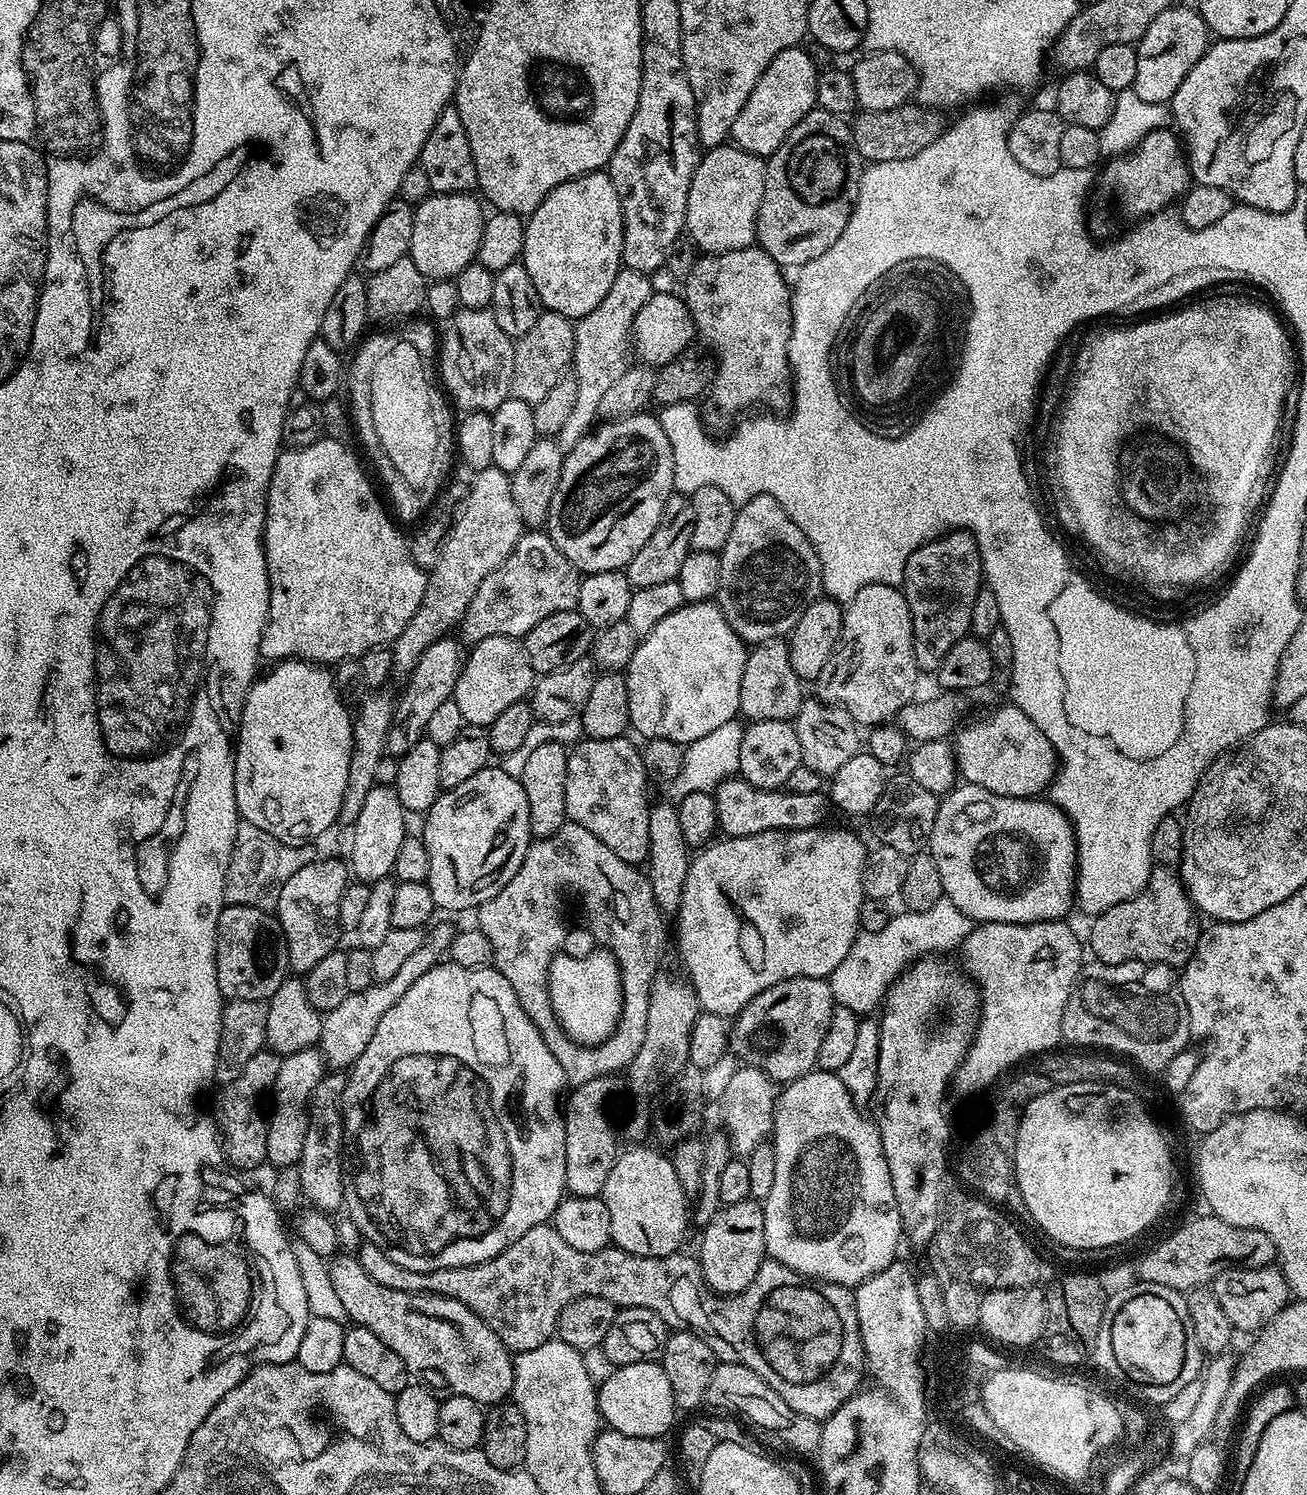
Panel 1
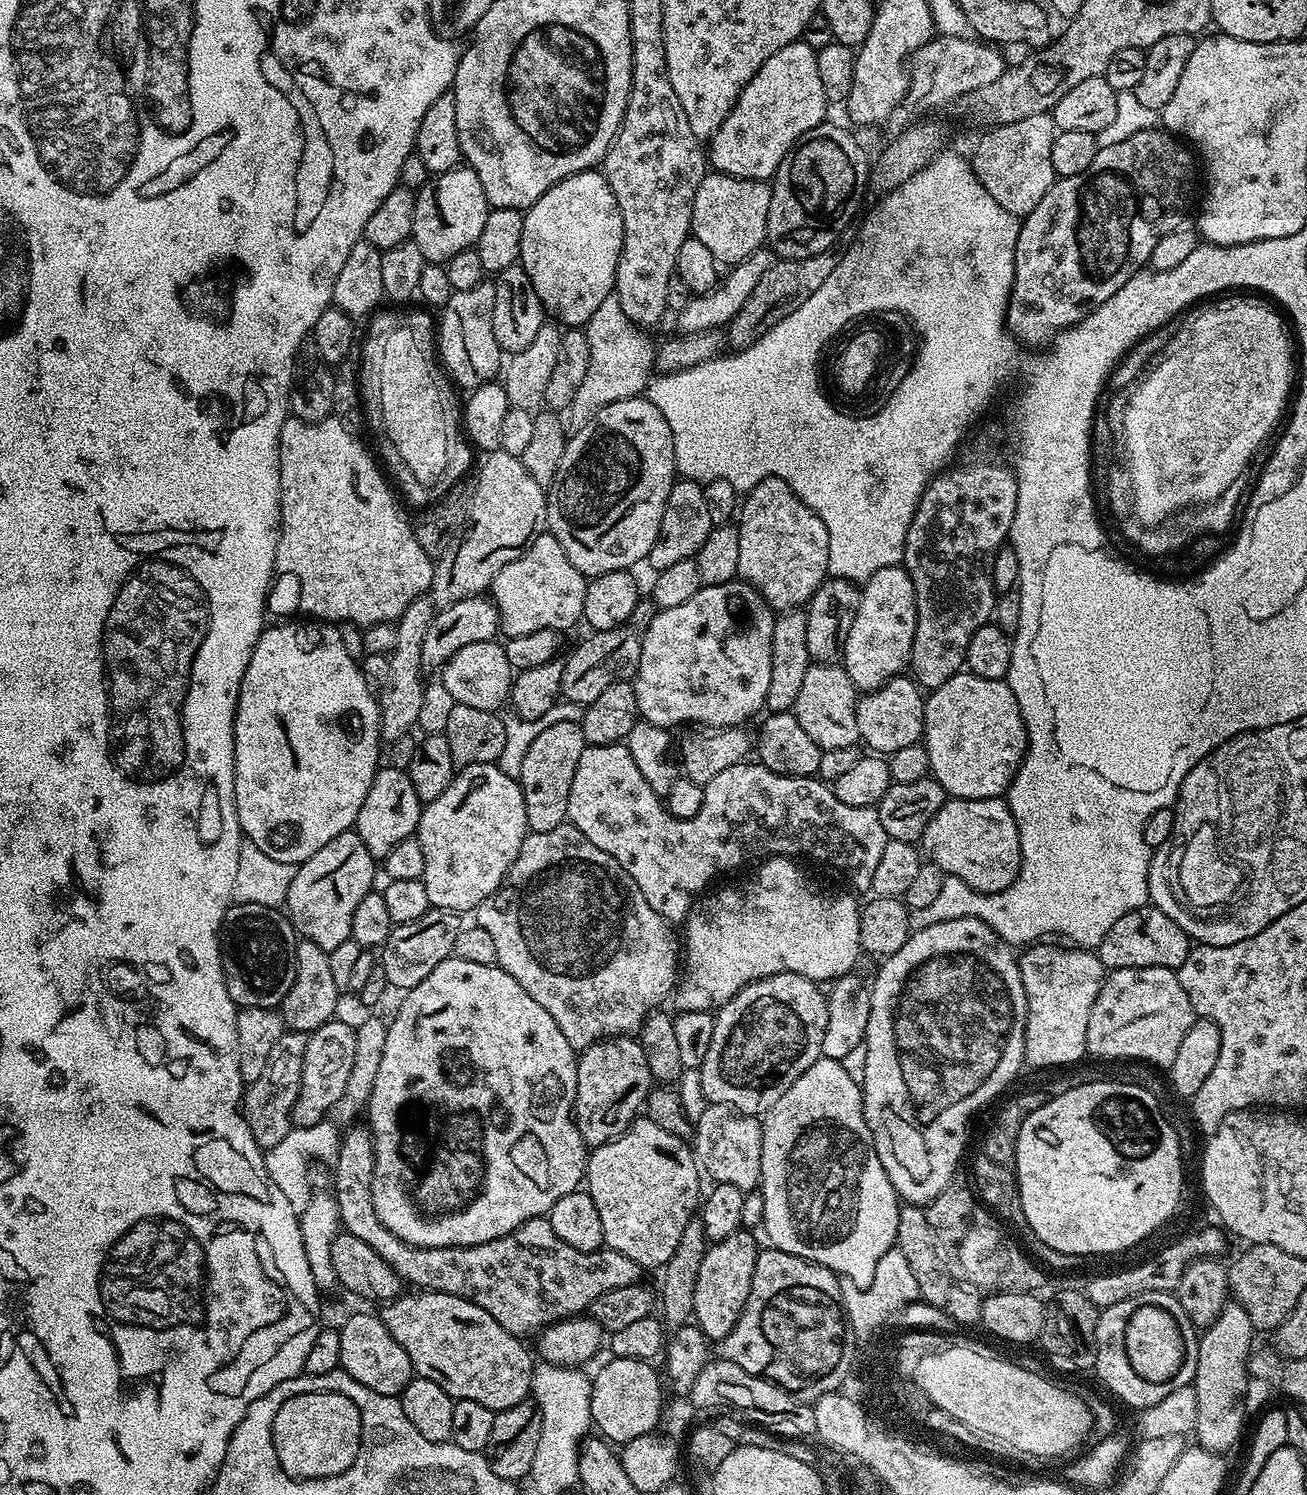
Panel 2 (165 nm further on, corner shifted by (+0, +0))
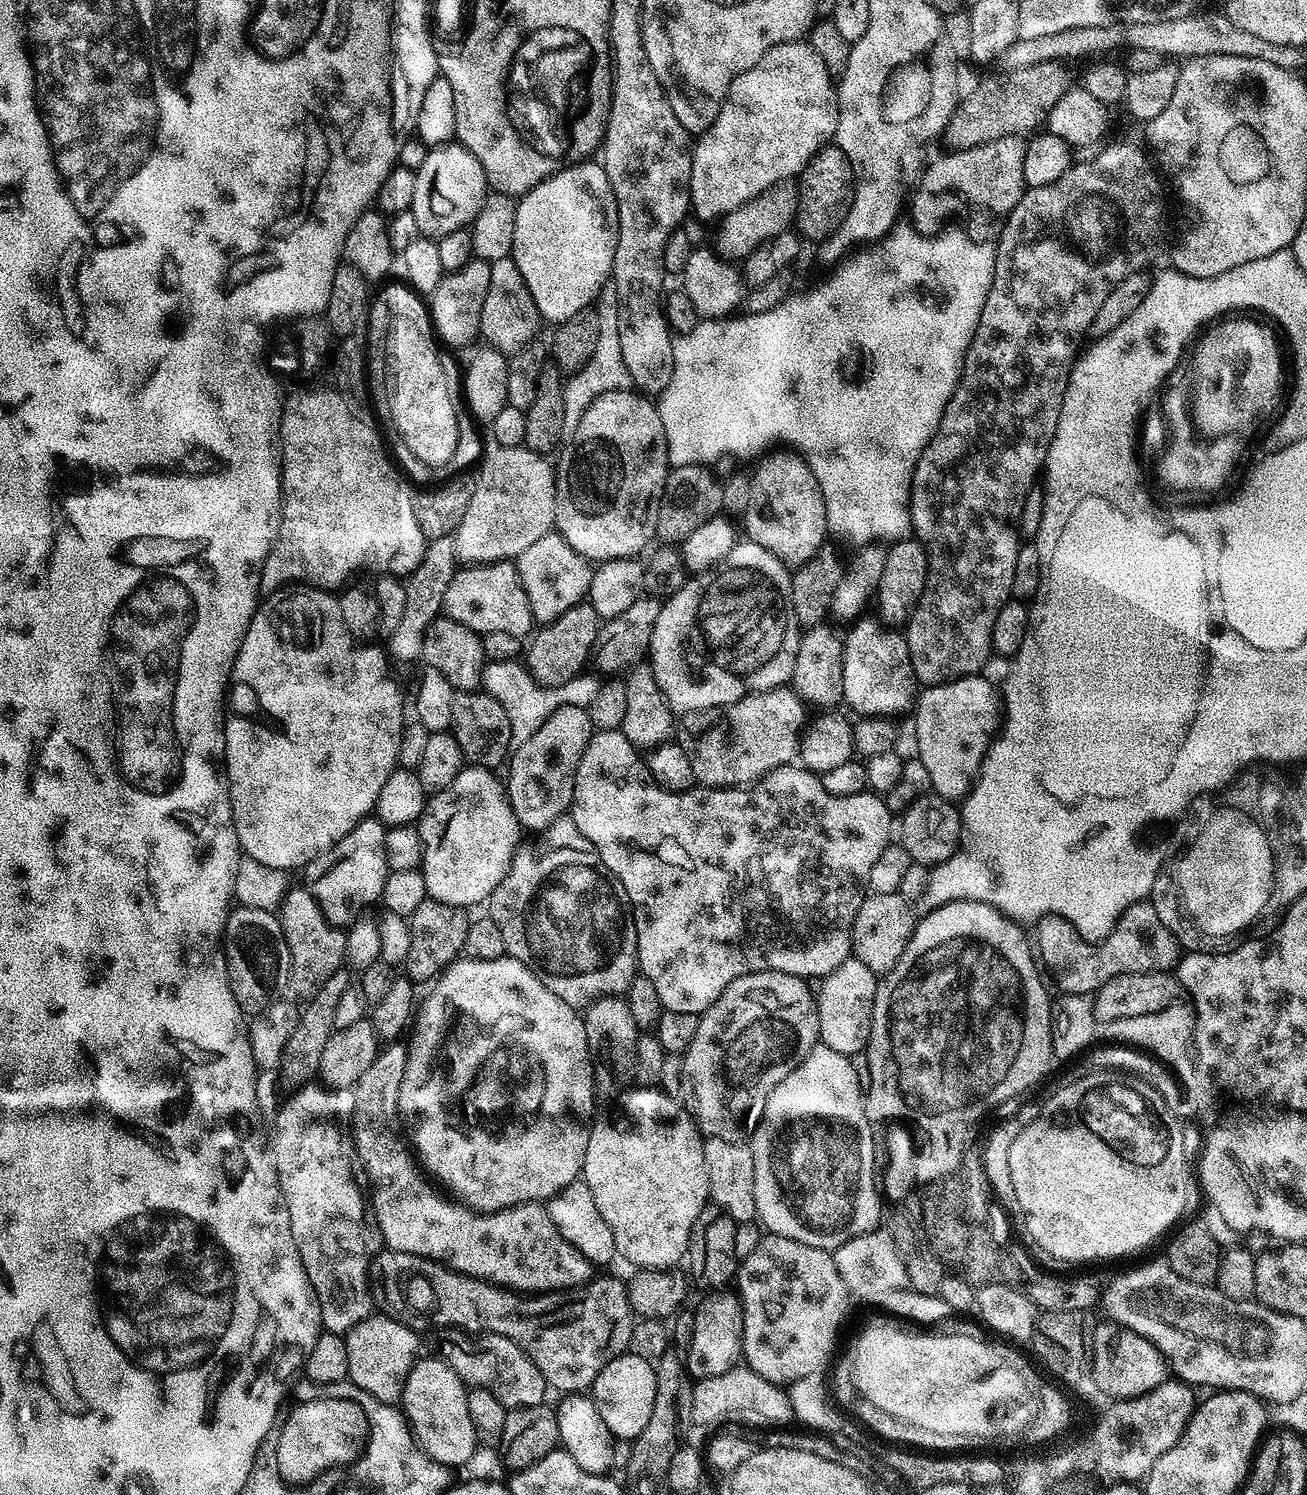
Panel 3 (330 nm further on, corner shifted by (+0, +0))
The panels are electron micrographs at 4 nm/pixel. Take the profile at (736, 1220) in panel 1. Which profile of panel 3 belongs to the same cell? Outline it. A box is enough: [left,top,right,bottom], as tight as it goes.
[686,1290,744,1380]

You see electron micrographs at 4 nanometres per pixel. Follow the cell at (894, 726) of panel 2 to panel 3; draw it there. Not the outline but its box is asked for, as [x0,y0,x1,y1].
[842,618,918,718]

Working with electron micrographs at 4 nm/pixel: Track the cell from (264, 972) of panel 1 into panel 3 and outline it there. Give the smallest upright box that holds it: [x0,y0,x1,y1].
[222,907,290,1012]

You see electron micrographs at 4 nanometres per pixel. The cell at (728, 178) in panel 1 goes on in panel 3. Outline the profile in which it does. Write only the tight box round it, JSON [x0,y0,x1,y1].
[714,179,798,262]

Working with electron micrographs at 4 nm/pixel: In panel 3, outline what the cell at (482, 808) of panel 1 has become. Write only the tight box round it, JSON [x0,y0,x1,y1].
[418,766,522,909]

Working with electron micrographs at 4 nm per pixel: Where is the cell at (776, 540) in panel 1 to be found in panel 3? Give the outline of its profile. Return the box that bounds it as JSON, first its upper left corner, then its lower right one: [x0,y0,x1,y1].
[742,450,830,565]

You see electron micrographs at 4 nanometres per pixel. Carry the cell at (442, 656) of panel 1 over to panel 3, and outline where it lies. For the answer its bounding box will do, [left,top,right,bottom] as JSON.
[442,560,534,638]

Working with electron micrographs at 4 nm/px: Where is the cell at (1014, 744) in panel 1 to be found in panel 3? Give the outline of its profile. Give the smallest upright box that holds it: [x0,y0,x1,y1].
[914,674,1002,801]

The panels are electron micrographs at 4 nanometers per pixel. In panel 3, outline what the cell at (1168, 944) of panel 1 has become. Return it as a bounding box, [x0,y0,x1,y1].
[1048,906,1182,996]

